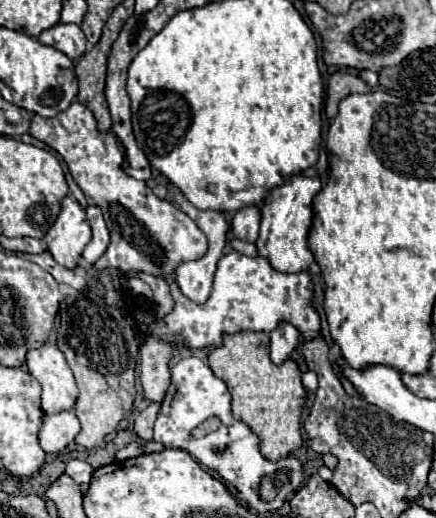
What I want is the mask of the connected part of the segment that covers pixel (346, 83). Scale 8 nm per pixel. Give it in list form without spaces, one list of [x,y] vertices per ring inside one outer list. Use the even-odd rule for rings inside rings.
[[[333,73],[329,77],[329,83],[327,83],[327,101],[325,101],[325,115],[329,119],[333,119],[337,115],[337,105],[343,97],[351,95],[351,93],[367,93],[369,87],[367,83],[357,77],[357,75],[349,75],[349,73]]]

